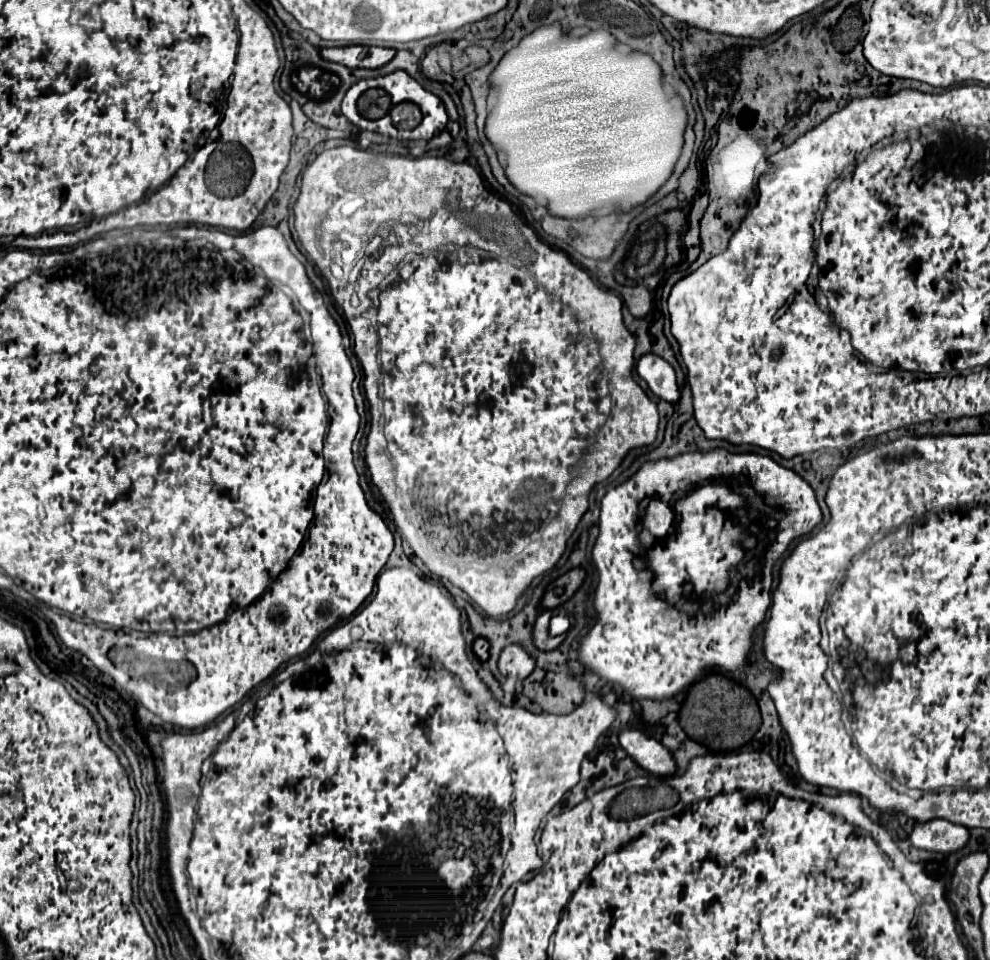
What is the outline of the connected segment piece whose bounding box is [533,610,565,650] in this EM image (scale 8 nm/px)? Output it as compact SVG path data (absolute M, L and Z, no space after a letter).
M545 610L537 622L535 622L535 628L533 628L533 642L539 650L553 650L557 648L565 636L549 636L549 622L553 618L553 612L551 610Z

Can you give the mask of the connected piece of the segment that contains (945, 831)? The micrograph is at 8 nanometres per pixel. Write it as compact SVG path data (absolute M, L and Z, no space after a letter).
M933 820L925 824L915 824L909 840L915 848L933 850L941 854L951 854L961 850L969 842L969 830L947 820Z

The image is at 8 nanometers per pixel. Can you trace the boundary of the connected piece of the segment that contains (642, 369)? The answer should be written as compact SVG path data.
M645 354L637 362L637 372L639 376L647 382L649 390L659 396L661 400L677 404L681 398L681 390L675 380L675 370L671 368L669 362L655 354Z

